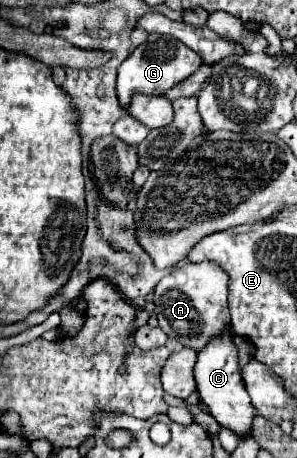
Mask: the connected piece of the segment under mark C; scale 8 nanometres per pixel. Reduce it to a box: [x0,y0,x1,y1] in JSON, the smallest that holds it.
[194,332,256,438]

